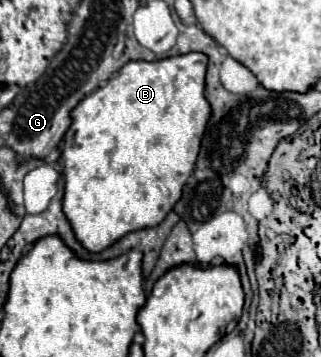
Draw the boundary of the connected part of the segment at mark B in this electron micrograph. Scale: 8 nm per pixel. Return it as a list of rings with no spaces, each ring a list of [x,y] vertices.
[[[187,53],[187,55],[177,55],[161,61],[129,61],[125,67],[119,69],[115,77],[111,77],[103,87],[91,91],[85,95],[73,109],[71,109],[71,125],[63,135],[63,149],[61,149],[61,165],[63,165],[63,179],[65,179],[65,195],[63,195],[63,211],[65,217],[69,219],[69,225],[73,227],[73,233],[77,241],[91,253],[99,253],[125,237],[127,233],[145,229],[145,227],[157,227],[165,215],[173,209],[173,205],[181,197],[181,189],[187,181],[187,177],[193,173],[195,161],[197,161],[197,151],[201,145],[201,135],[205,131],[205,125],[211,115],[211,107],[203,95],[205,91],[205,71],[207,71],[207,55],[203,53]]]

